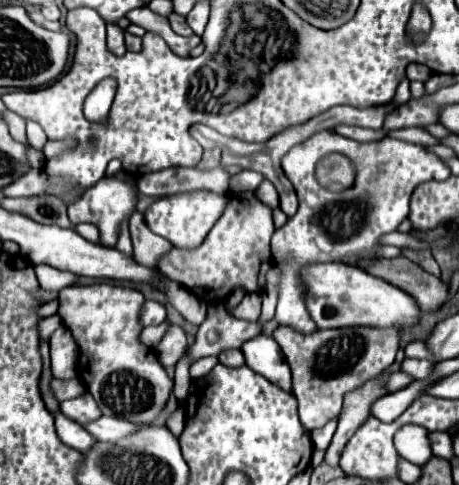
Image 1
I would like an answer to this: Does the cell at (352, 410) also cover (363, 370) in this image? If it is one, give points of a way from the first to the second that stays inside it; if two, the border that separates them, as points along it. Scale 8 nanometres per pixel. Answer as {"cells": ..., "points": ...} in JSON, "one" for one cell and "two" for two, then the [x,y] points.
{"cells":"two","points":[[340,415],[345,396],[349,392],[364,386],[365,382],[373,380],[373,378],[378,378],[384,371],[389,369],[389,366],[396,362]]}

